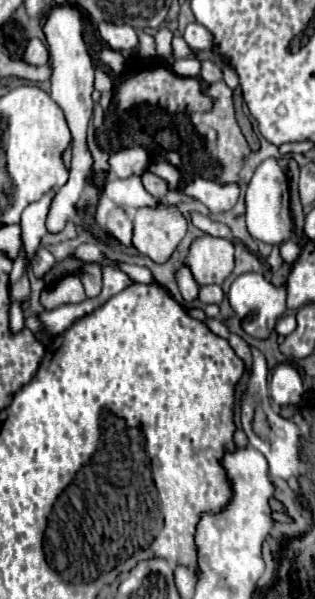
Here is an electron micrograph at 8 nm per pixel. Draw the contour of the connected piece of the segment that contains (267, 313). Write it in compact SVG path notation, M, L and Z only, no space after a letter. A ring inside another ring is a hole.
M244 273L240 275L230 291L228 291L228 299L232 309L236 311L236 315L240 317L242 329L258 339L268 339L270 333L274 331L276 321L286 313L286 289L284 287L274 287L270 281L266 281L262 275L258 273Z

